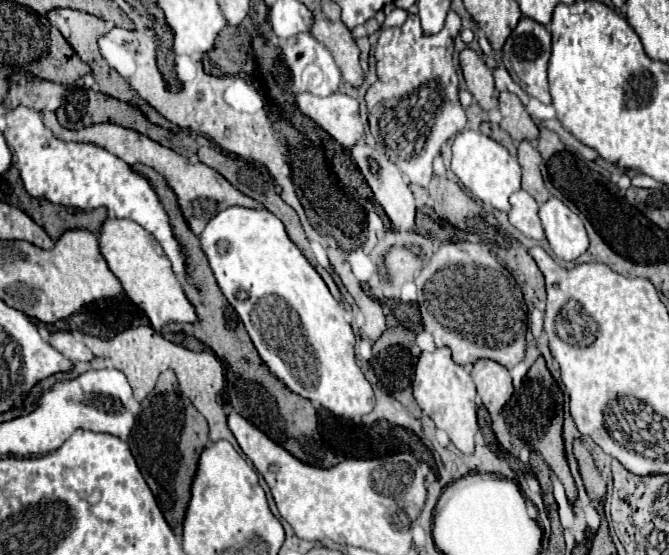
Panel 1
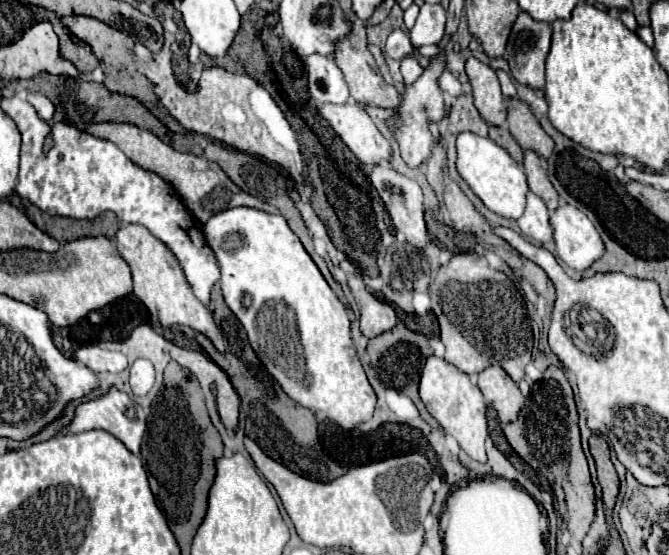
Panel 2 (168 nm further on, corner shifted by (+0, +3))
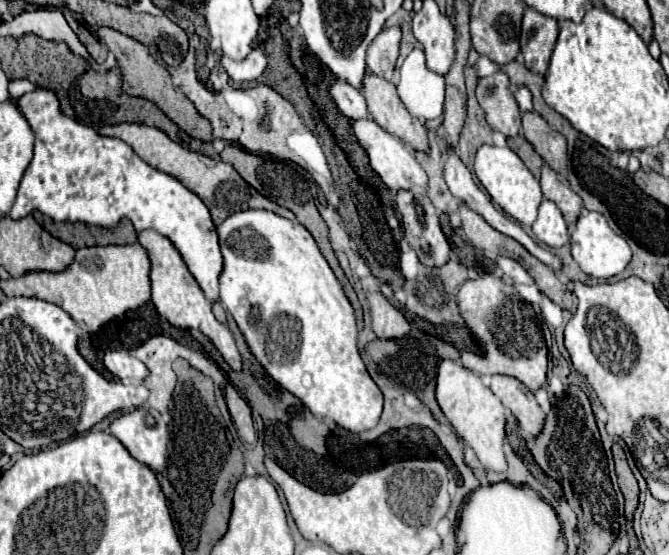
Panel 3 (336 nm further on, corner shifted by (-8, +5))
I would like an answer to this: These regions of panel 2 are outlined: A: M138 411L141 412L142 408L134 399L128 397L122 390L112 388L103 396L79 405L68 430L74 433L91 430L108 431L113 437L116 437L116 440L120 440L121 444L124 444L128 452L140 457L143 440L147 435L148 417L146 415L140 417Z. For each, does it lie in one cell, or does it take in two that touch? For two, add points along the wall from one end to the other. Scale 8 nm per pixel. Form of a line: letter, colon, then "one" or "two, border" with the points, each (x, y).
A: one

